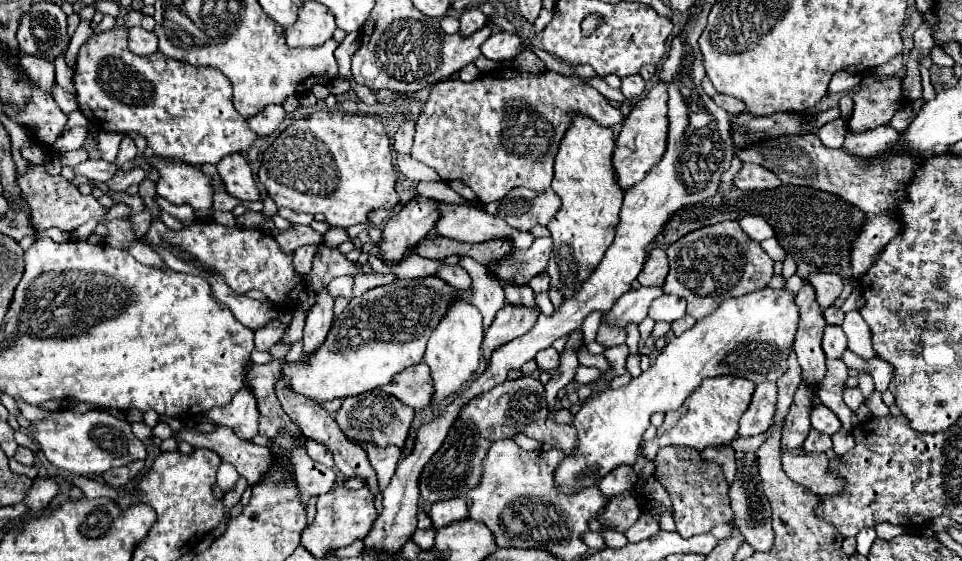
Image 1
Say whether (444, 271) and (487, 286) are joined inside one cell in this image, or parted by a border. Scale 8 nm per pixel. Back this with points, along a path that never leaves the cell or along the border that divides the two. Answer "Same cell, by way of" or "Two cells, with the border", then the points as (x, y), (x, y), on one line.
Two cells, with the border (459, 264), (462, 268), (464, 268), (464, 270), (466, 270), (466, 272), (468, 272), (472, 279), (472, 291), (470, 294), (466, 294)

